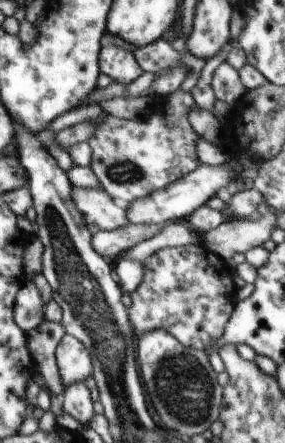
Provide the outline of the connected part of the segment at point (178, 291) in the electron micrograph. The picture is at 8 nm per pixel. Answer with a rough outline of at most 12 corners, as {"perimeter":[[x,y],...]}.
{"perimeter":[[202,244],[158,250],[131,292],[135,338],[206,350],[237,301]]}

